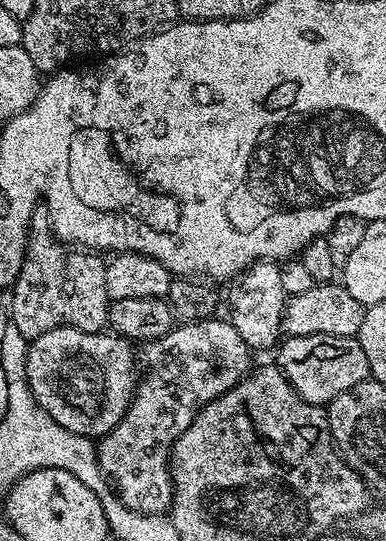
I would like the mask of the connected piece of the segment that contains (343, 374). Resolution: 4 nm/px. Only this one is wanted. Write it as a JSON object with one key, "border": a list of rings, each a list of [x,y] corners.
{"border":[[[293,335],[279,344],[275,355],[280,372],[290,381],[292,388],[308,403],[317,405],[331,403],[338,393],[346,393],[346,389],[358,385],[370,375],[359,338],[350,335]]]}

